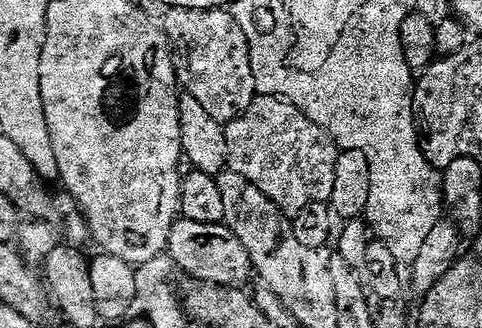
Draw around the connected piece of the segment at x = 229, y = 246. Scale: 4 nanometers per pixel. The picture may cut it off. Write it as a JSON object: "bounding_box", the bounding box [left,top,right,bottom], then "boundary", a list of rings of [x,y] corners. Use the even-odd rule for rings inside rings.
{"bounding_box":[167,217,253,288],"boundary":[[[183,217],[176,219],[174,226],[170,228],[170,236],[167,239],[167,254],[181,272],[184,271],[191,276],[190,279],[198,283],[223,285],[226,288],[240,288],[247,285],[249,278],[252,279],[253,276],[248,251],[241,245],[241,242],[237,241],[237,236],[223,223],[193,222],[192,219]]]}

